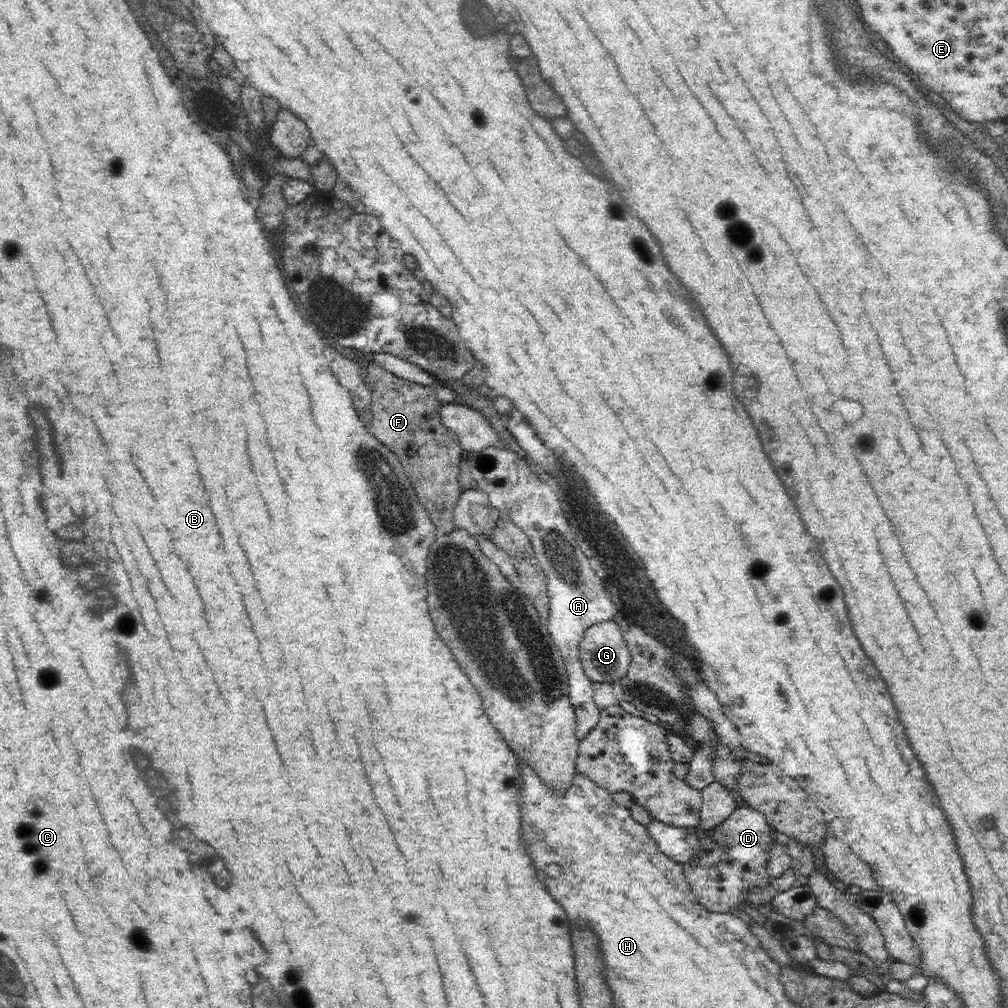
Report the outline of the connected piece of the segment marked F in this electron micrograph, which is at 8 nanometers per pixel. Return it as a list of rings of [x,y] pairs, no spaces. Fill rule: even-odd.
[[[372,362],[372,369],[367,369],[368,375],[364,379],[365,386],[371,390],[371,412],[372,420],[368,427],[373,435],[382,444],[396,454],[401,465],[411,481],[413,489],[416,491],[420,504],[428,511],[429,517],[433,520],[437,528],[437,536],[448,534],[454,529],[453,512],[460,498],[462,488],[458,483],[460,474],[460,461],[466,455],[459,440],[440,420],[438,408],[441,406],[440,400],[436,397],[436,391],[432,385],[418,384],[400,378],[383,368],[378,362]]]

